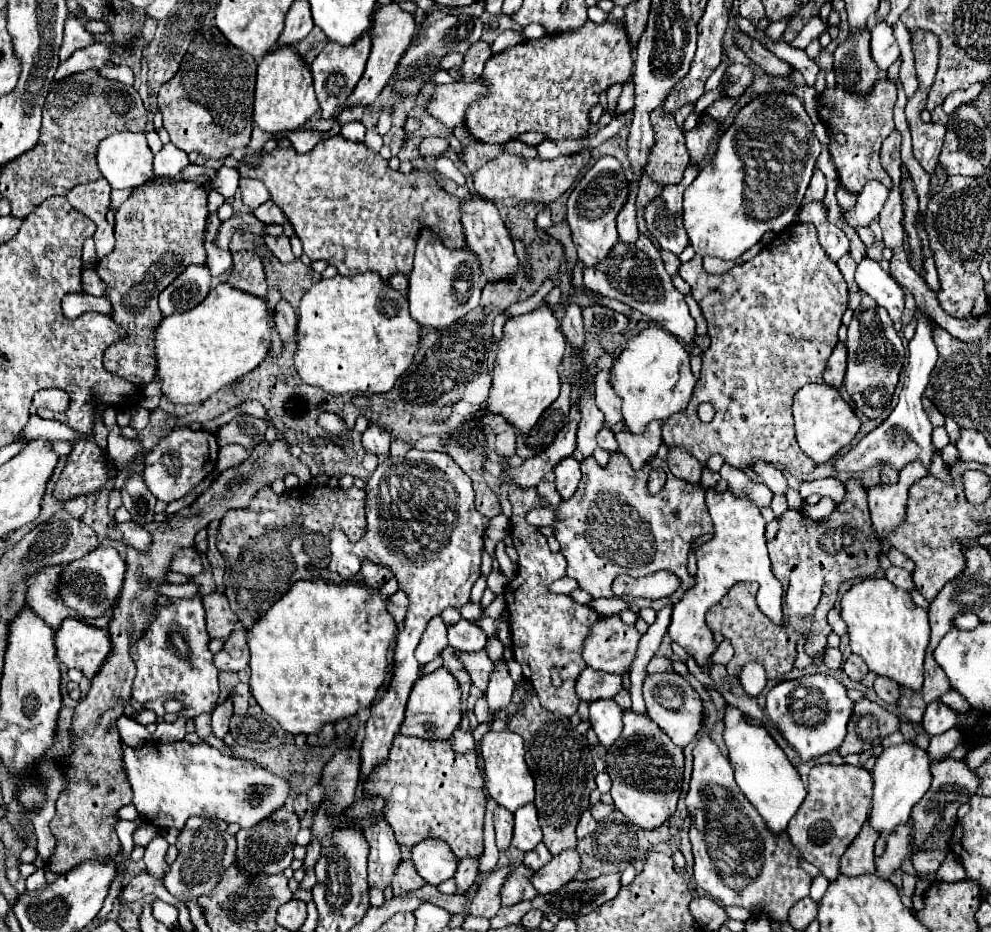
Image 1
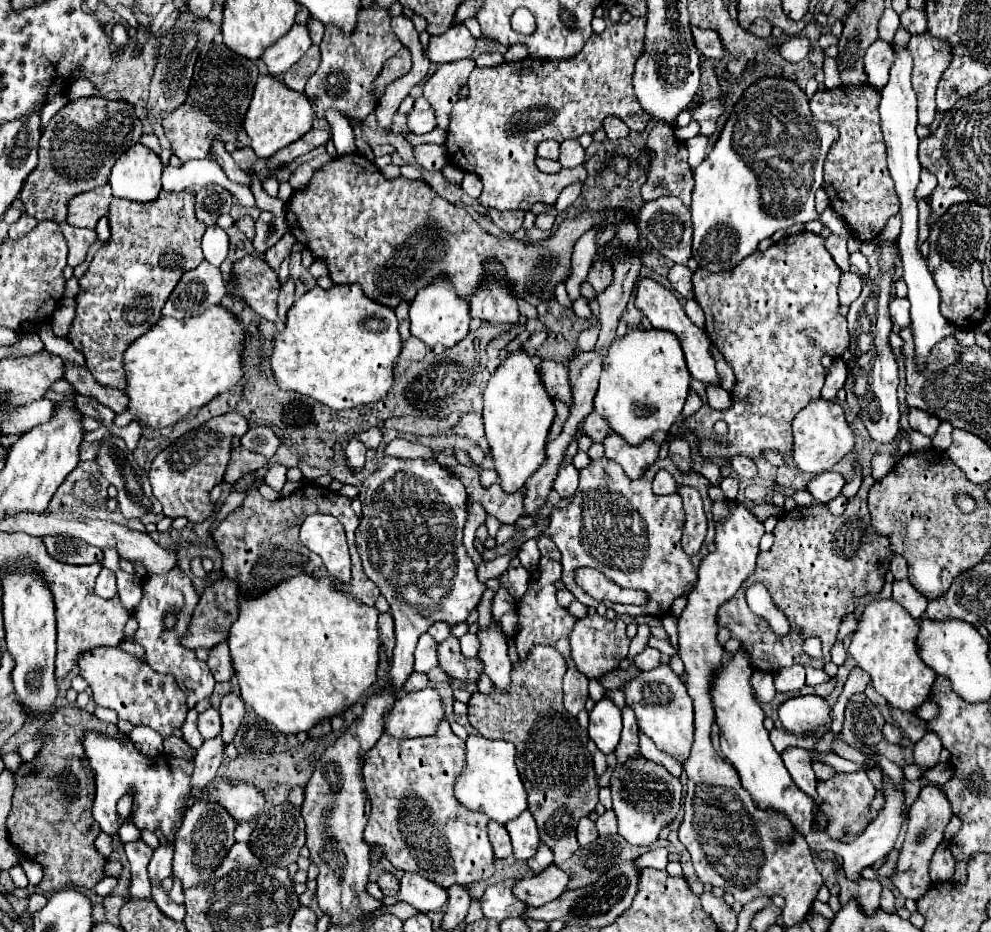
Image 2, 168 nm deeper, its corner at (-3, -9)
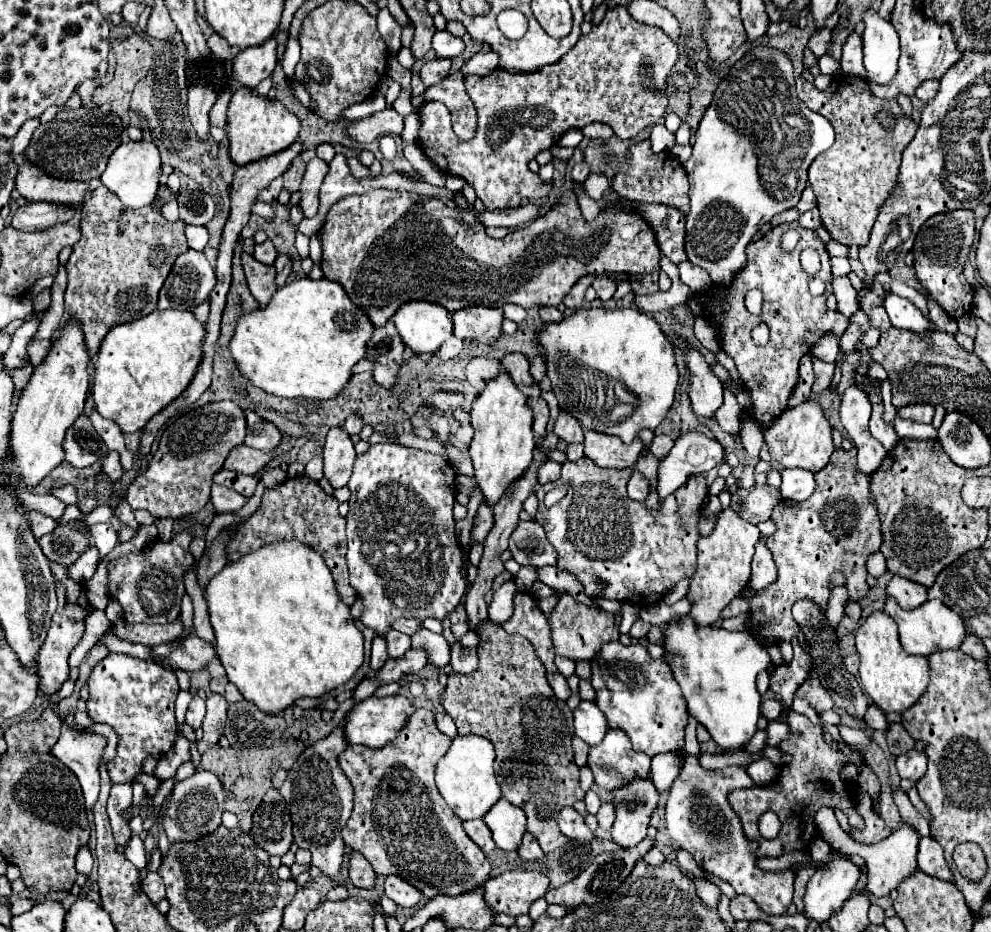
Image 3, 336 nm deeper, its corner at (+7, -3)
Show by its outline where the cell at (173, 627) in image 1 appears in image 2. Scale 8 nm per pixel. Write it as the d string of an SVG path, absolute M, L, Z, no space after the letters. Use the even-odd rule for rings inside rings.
M172 570L160 576L150 574L148 580L144 582L144 598L134 610L138 618L138 630L132 636L124 638L124 642L134 642L144 648L144 662L148 666L152 666L160 674L170 674L176 678L178 686L188 698L188 704L208 700L216 686L216 680L210 674L206 662L198 660L194 650L186 650L182 646L182 638L186 636L198 600L200 600L198 592L194 590L190 578L182 570Z

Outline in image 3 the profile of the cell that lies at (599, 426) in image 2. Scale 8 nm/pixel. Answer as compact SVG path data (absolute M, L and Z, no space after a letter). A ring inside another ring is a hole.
M562 412L558 414L554 422L554 432L564 442L582 442L584 440L582 426L570 414L562 414Z

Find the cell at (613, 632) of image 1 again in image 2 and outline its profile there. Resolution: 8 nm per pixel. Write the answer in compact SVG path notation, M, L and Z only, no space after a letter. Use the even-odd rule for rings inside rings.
M590 612L590 616L580 618L572 630L570 636L570 646L572 646L572 660L576 668L586 676L586 678L602 678L606 672L612 672L620 666L620 662L628 654L630 638L626 636L626 624L622 618L608 620L606 616L600 616L598 612Z

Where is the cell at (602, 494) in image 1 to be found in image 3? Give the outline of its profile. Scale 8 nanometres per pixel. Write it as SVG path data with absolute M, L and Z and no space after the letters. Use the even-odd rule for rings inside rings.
M648 450L640 454L640 460L626 470L608 470L592 464L588 458L580 458L574 464L564 462L560 480L572 482L568 494L558 500L552 508L544 506L544 496L556 486L556 484L544 484L538 488L536 496L540 500L536 522L544 526L546 536L550 544L558 552L558 568L568 570L576 574L578 582L584 586L586 594L590 598L604 596L608 600L618 602L632 602L638 608L652 606L660 602L682 578L692 578L696 572L696 542L700 538L698 534L698 518L700 518L700 506L704 506L704 500L708 496L708 486L704 476L690 476L682 488L678 488L674 494L670 494L666 500L658 498L656 492L656 466L658 458L654 458ZM638 470L650 480L650 494L644 502L634 502L626 496L626 482L630 474Z

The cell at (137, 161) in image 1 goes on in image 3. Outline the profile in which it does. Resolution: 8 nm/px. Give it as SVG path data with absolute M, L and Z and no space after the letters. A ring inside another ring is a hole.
M140 140L140 142L124 142L120 144L110 160L108 160L108 166L104 170L104 174L100 176L102 184L112 190L124 206L128 208L142 208L142 206L148 206L152 204L152 200L156 198L156 192L158 192L158 178L162 174L162 160L160 160L160 152L156 148L154 142L146 142L146 140Z

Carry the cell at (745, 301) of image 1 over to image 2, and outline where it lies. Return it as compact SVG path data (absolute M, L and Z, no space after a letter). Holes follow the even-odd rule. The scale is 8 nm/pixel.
M802 230L792 236L784 236L780 242L772 244L766 252L752 252L738 268L712 274L706 268L698 268L692 276L694 298L706 314L706 332L712 344L724 354L726 362L732 366L736 384L730 392L730 406L726 410L710 410L708 404L702 404L698 412L676 422L676 434L686 432L696 434L698 452L704 458L724 458L726 462L732 456L764 458L766 452L776 452L784 458L786 466L794 466L790 458L792 450L792 420L794 416L812 400L820 398L824 386L826 368L820 358L824 354L836 356L848 346L848 326L846 316L838 312L838 284L842 272L834 266L830 252L824 248L824 238ZM716 420L728 422L728 438L722 442L716 438L712 426Z

